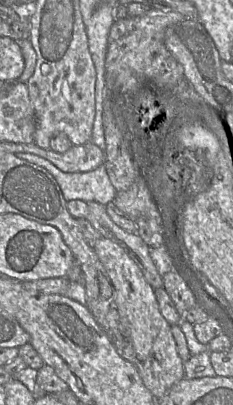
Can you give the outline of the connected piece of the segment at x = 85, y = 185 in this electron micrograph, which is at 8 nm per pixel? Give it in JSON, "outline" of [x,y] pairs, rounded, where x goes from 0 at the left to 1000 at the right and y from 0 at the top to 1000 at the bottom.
{"outline":[[[69,378],[77,390],[197,417],[245,447],[275,491],[408,496],[459,506],[498,484],[446,405],[378,425],[270,425],[215,398],[129,378]]]}

